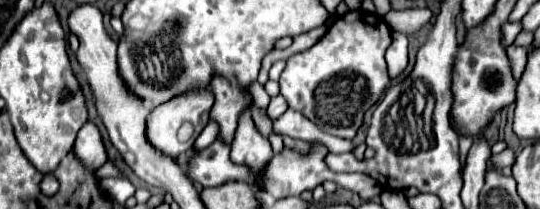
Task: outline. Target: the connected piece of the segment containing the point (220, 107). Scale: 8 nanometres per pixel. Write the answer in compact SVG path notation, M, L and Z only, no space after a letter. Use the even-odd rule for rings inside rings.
M214 76L210 82L210 90L216 98L210 118L220 124L218 136L232 142L234 130L238 126L238 116L252 104L252 96L242 92L240 88L234 88L234 84L230 84L230 78L226 76Z

